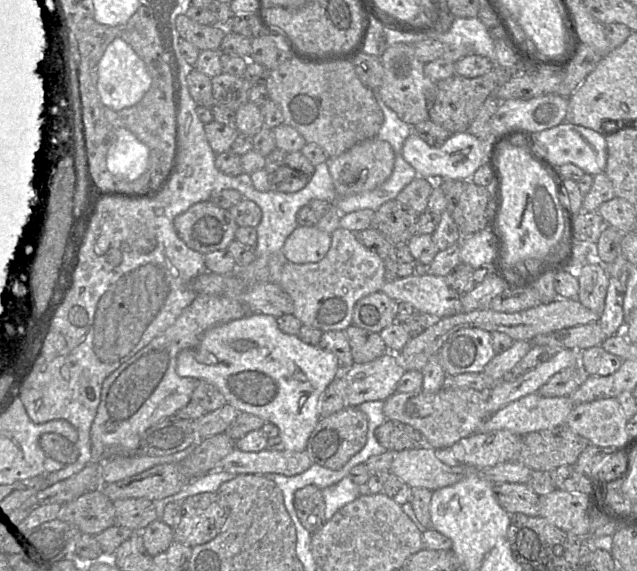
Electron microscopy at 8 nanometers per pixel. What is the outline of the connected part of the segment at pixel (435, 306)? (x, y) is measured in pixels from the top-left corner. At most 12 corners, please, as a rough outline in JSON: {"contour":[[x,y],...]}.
{"contour":[[428,272],[381,291],[430,319],[462,312],[462,295]]}

